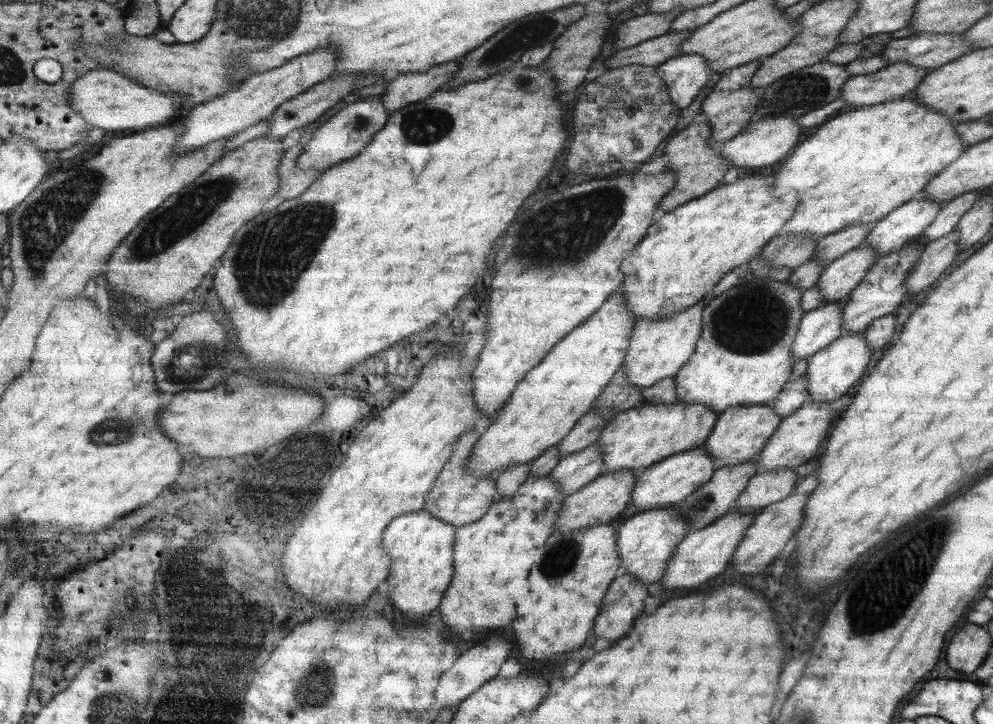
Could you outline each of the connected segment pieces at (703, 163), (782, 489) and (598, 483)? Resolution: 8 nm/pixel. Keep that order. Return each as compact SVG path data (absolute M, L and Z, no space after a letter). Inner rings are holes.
M706 120L700 124L690 124L669 140L663 155L668 158L666 170L672 170L676 176L676 181L674 181L676 185L662 199L662 204L659 204L660 210L672 212L674 208L678 208L686 202L708 194L712 188L716 188L718 182L723 182L722 176L726 174L728 168L732 167L732 164L720 156L718 148L709 145L711 132L712 128Z
M780 468L758 472L754 475L740 498L736 499L732 511L742 514L758 514L768 504L788 498L794 490L796 475L794 469Z
M618 470L618 472L602 474L591 483L580 488L574 494L564 499L562 511L556 519L556 531L580 530L580 528L594 528L600 524L608 524L618 518L621 512L626 510L628 503L632 500L632 491L636 488L636 474L632 470Z

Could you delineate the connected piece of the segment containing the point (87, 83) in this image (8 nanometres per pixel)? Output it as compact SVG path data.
M108 68L96 69L71 87L69 95L71 108L88 120L96 128L108 132L116 130L145 130L167 124L172 117L179 115L180 110L160 91L138 85L123 73Z

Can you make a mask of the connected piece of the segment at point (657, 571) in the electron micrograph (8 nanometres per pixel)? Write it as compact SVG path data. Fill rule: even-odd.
M665 507L662 510L648 510L627 519L619 526L619 562L621 572L632 574L635 580L644 585L650 585L660 581L664 575L668 559L670 559L680 541L687 538L688 527L684 516L678 516L678 510L673 507Z

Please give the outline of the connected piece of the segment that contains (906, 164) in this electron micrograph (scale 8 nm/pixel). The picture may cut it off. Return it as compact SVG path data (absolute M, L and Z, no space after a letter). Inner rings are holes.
M908 97L842 113L822 123L816 134L801 142L776 176L772 192L774 198L784 196L786 192L798 194L794 220L792 224L782 226L778 236L808 234L821 239L854 224L878 223L909 200L921 195L934 177L963 154L968 147L961 144L955 132L956 123L950 116L920 107Z

